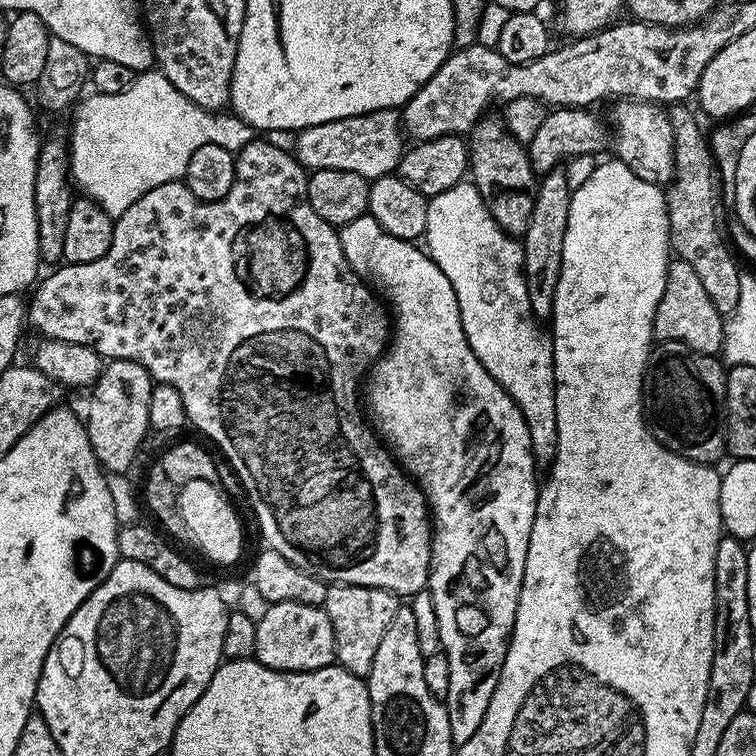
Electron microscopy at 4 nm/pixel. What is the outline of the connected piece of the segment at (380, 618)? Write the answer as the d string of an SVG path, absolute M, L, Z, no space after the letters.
M333 584L329 587L322 606L327 610L330 622L334 626L335 663L350 674L361 678L368 677L370 666L374 666L374 653L382 642L382 634L386 634L390 618L394 618L396 611L402 607L401 601L393 593L381 588Z

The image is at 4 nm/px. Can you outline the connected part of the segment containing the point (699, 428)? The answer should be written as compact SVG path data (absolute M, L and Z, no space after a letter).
M677 340L657 343L650 353L650 360L644 371L643 406L644 419L653 438L695 464L712 466L717 463L715 460L725 459L725 365L716 356L696 352Z

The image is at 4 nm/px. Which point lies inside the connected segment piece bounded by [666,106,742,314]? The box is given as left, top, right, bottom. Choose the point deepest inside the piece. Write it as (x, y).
(696, 232)

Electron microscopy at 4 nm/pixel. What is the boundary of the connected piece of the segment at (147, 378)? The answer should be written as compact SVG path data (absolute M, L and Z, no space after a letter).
M108 360L102 374L90 389L86 427L90 446L100 467L108 474L131 473L132 463L140 452L144 435L149 435L150 394L154 381L152 375L138 362Z

